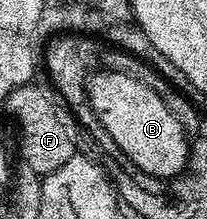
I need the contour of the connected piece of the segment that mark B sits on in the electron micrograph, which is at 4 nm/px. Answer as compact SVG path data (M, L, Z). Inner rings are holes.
M98 69L89 74L87 84L92 112L98 121L102 121L114 145L118 145L120 155L135 170L144 175L153 175L161 181L172 181L187 168L190 158L189 136L184 136L179 117L164 104L163 97L154 88L147 87L142 80L124 71Z

